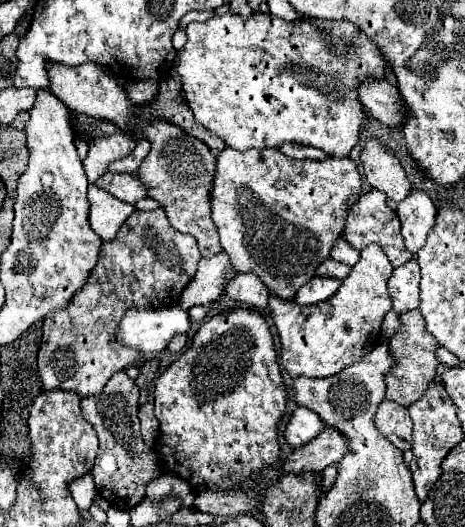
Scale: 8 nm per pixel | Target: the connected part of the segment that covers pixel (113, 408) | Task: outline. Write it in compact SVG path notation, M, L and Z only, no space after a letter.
M124 372L114 374L100 396L90 396L82 400L82 416L94 426L100 450L94 460L92 476L96 482L96 490L102 498L110 502L112 508L130 510L144 498L146 482L158 478L162 468L158 464L158 454L152 446L146 446L140 434L140 420L138 420L138 398L140 390Z

